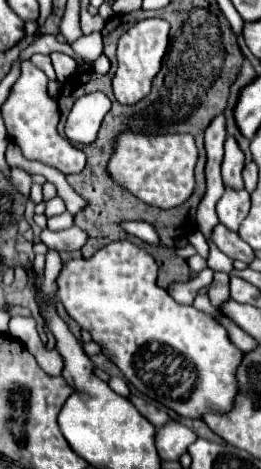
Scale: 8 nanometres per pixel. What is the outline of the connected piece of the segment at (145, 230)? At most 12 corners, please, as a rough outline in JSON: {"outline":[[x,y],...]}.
{"outline":[[142,220],[122,222],[120,228],[146,244],[160,244],[156,230]]}

